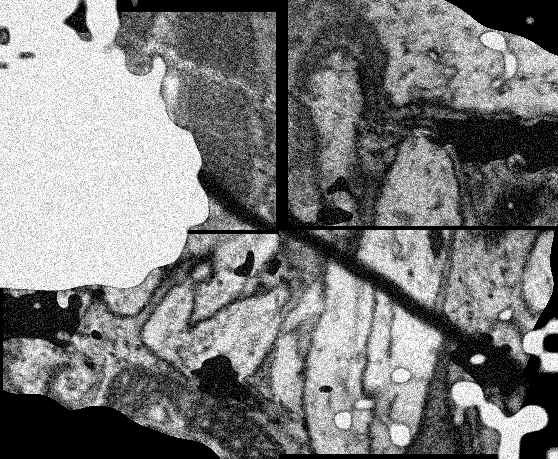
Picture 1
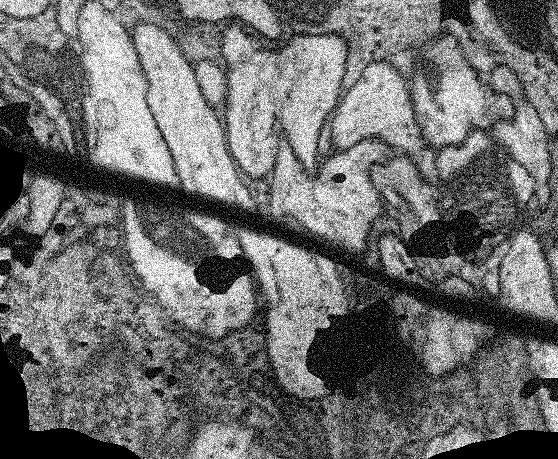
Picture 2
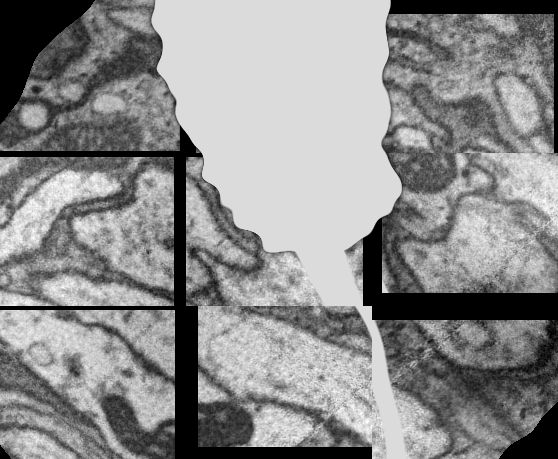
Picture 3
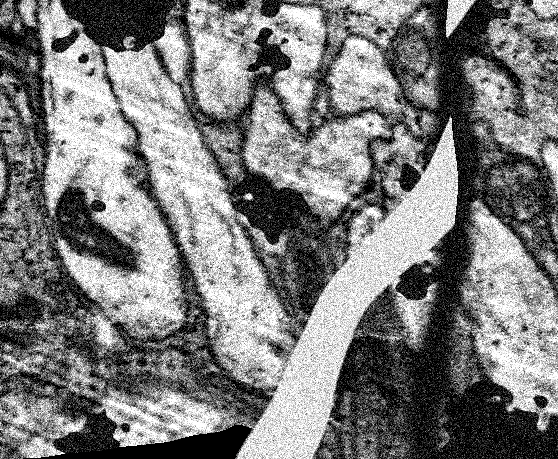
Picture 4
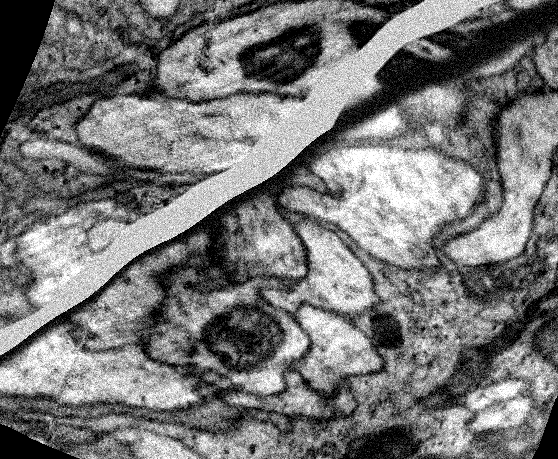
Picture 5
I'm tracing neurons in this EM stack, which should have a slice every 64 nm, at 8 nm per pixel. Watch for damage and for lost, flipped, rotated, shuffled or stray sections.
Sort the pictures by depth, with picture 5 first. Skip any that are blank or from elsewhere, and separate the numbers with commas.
5, 3, 2, 4, 1

